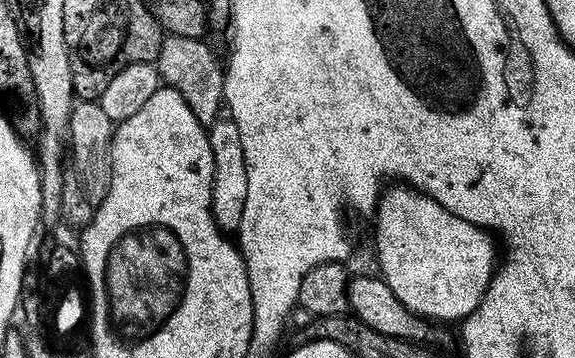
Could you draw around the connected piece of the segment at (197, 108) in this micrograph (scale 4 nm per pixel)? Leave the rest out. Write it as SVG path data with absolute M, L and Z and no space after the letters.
M164 36L159 52L157 68L162 84L168 89L177 91L185 103L189 103L189 111L197 115L197 123L210 127L220 120L223 100L224 66L215 58L215 53L206 45L206 40L198 37Z

